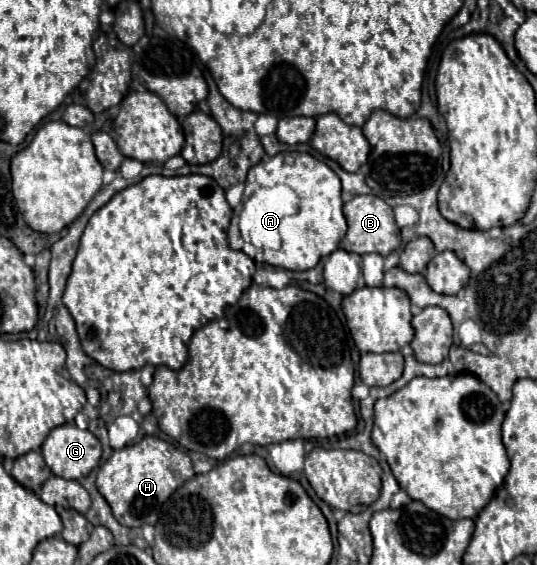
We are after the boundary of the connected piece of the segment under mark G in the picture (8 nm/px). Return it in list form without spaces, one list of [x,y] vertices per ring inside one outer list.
[[[63,424],[49,432],[41,446],[41,454],[55,476],[77,480],[99,464],[101,444],[89,430]]]

